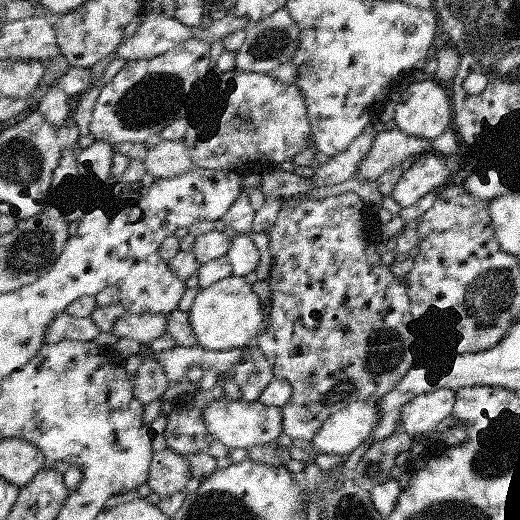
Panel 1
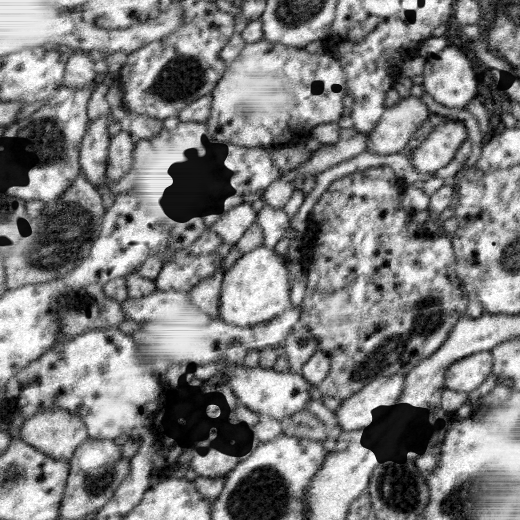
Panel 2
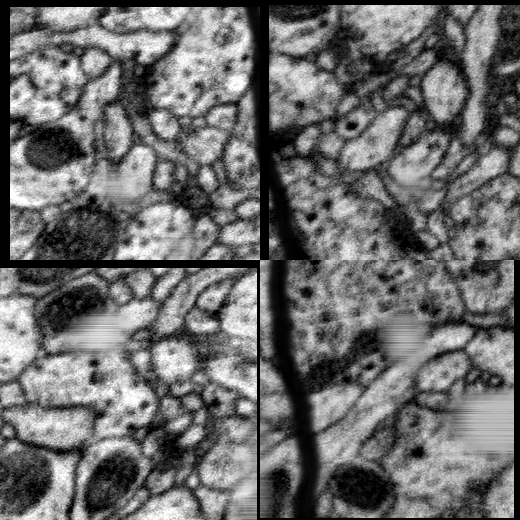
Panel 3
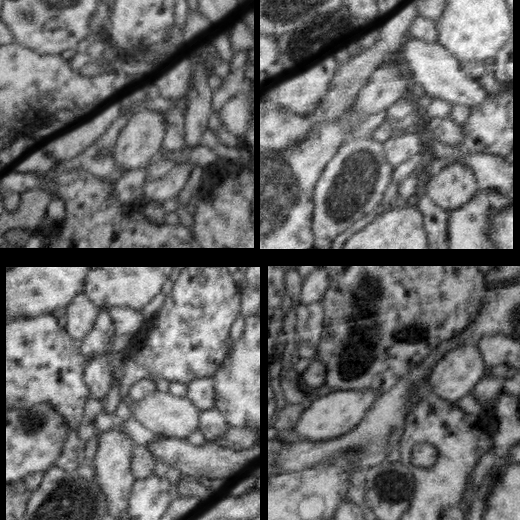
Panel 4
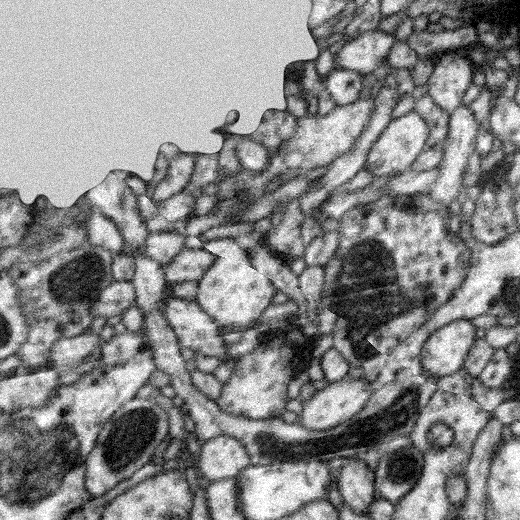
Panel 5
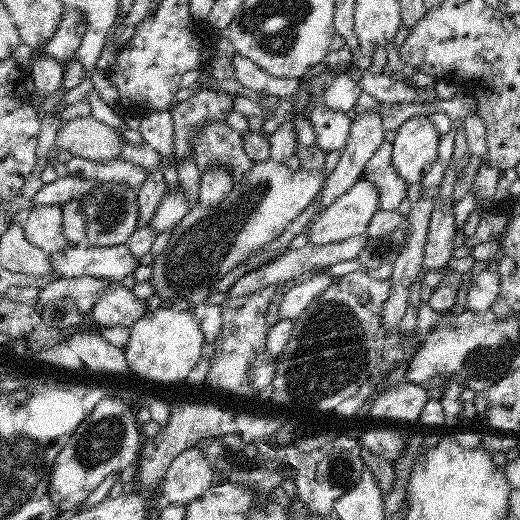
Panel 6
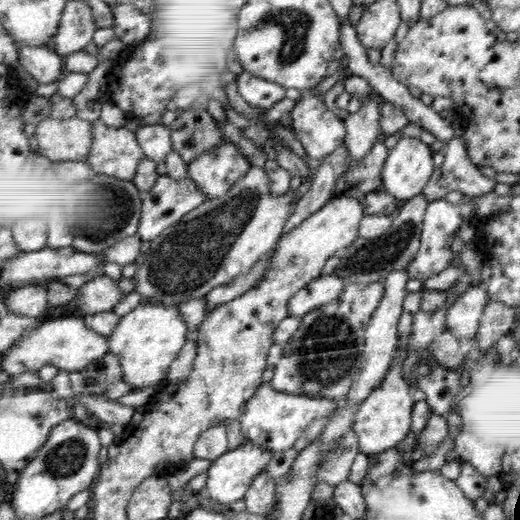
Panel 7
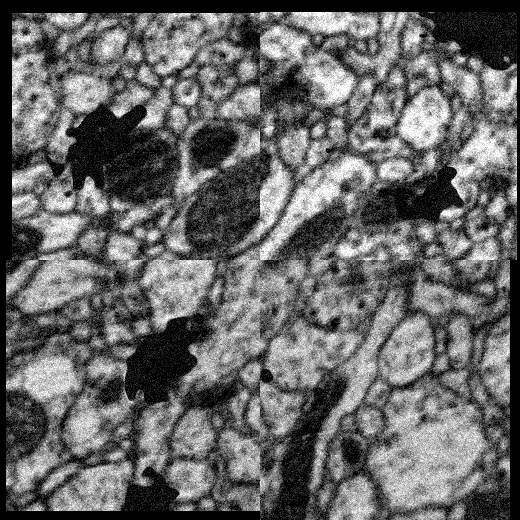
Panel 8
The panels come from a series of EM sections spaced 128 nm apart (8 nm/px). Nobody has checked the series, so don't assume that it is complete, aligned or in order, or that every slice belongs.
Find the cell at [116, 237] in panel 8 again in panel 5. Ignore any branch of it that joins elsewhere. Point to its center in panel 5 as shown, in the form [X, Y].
[191, 264]

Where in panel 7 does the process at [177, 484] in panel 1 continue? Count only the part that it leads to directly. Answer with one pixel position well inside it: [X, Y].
[150, 503]

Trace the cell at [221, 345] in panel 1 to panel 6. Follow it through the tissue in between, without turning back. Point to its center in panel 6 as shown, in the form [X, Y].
[163, 347]

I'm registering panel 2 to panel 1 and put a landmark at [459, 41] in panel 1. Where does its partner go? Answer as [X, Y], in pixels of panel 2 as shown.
[482, 1]

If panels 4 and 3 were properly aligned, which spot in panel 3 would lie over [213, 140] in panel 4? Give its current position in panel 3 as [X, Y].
[480, 169]

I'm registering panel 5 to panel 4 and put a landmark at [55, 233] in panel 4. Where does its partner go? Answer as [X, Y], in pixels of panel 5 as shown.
[328, 224]

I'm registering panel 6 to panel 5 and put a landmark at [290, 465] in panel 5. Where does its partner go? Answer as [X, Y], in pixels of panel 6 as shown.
[256, 483]

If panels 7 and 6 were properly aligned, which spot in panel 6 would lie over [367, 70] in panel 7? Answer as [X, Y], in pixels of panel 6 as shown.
[368, 56]

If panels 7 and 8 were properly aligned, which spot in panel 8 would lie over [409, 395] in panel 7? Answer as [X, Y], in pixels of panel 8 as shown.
[435, 325]

